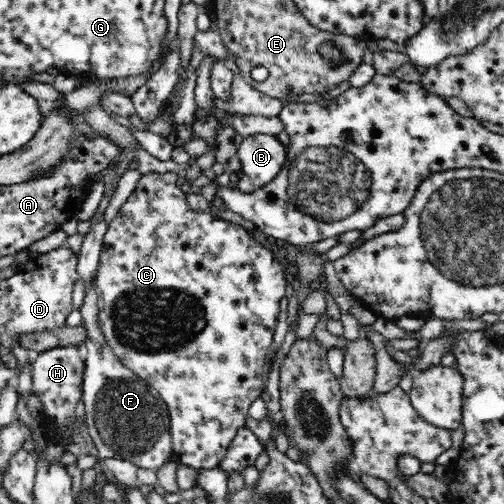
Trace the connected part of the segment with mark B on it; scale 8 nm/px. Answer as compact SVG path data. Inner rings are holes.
M262 133L243 137L237 156L256 189L271 184L287 161L284 144L276 136Z

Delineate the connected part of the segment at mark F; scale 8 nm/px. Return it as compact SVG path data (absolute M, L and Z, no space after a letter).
M95 280L88 284L85 289L86 297L82 308L80 308L83 325L86 326L88 337L84 343L84 380L83 380L83 402L86 406L86 436L93 447L94 452L99 457L116 458L128 460L140 468L160 468L163 464L173 460L172 437L169 431L171 420L169 411L164 400L157 390L140 378L135 372L120 362L114 354L112 347L108 346L106 338L102 335L98 325L99 307L97 302L100 300L95 290Z

